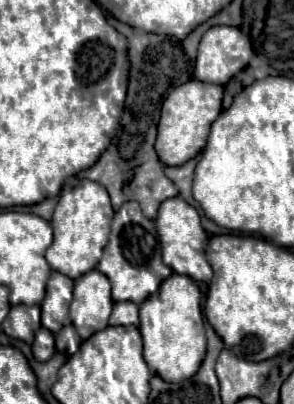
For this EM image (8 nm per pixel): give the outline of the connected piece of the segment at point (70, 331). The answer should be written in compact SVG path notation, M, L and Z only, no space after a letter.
M67 325L56 334L56 350L71 356L75 354L80 347L81 340L72 325Z

